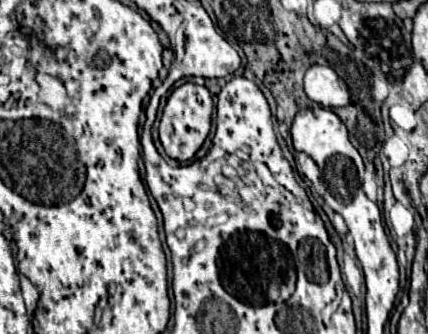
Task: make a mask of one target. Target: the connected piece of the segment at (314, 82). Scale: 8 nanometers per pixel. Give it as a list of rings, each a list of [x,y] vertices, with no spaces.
[[[312,65],[304,75],[306,95],[320,103],[322,107],[346,107],[350,103],[350,93],[346,83],[336,75],[332,67]]]

